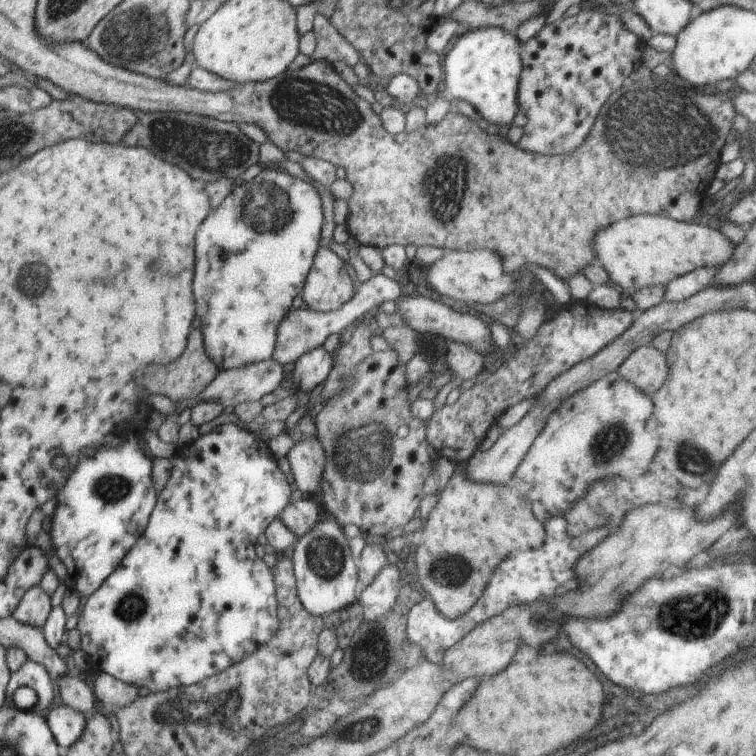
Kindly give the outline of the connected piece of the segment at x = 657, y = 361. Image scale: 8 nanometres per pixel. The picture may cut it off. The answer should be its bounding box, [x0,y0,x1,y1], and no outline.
[619,344,668,395]

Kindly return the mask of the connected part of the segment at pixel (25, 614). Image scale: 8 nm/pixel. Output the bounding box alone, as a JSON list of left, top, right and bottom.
[12,585,52,629]

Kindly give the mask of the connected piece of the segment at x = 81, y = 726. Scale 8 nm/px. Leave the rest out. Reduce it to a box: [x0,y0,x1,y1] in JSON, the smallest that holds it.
[47,705,88,750]

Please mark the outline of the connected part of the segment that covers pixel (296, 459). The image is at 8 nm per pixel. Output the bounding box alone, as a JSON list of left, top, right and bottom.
[287,436,327,497]

